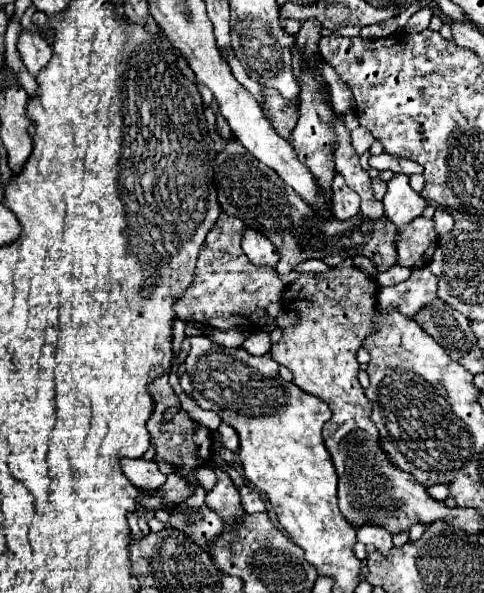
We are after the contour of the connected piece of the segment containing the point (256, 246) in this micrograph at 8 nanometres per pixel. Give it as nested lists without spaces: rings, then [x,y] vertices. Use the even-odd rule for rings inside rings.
[[[244,227],[244,237],[242,237],[242,249],[248,255],[248,259],[256,265],[272,265],[276,267],[278,263],[278,251],[272,245],[272,241],[268,237],[264,237],[262,233]]]

